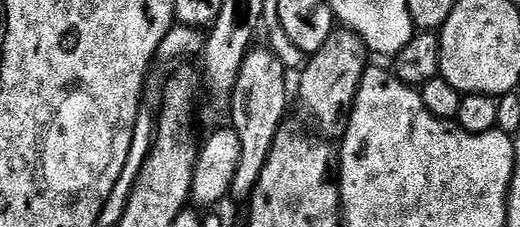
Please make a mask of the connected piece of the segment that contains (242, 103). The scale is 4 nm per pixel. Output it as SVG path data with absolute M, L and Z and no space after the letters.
M253 46L241 65L237 81L232 93L230 106L230 126L238 133L238 141L242 141L242 161L238 161L238 173L234 173L232 183L244 183L248 179L248 187L256 188L258 177L270 157L270 149L274 145L274 137L286 122L284 114L288 111L288 77L289 72L267 46Z

